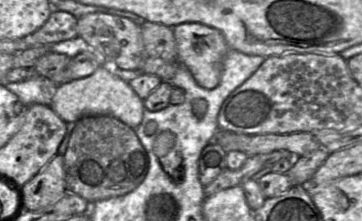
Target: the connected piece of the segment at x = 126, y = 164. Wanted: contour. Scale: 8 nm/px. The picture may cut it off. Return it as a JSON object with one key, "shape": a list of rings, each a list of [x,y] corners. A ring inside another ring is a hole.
{"shape":[[[109,115],[85,116],[76,121],[64,154],[66,190],[90,203],[133,191],[149,170],[147,151],[134,129]]]}

